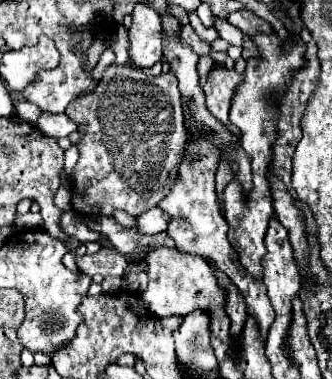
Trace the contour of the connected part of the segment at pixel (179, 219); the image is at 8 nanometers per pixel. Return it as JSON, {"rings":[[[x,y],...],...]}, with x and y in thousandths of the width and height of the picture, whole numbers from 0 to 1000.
{"rings":[[[563,354],[563,380],[557,380],[551,401],[557,406],[551,406],[551,427],[539,438],[539,459],[515,480],[509,512],[473,538],[491,559],[503,559],[515,570],[515,586],[503,596],[503,617],[527,633],[527,649],[545,665],[636,681],[654,697],[654,707],[696,734],[696,744],[738,781],[744,823],[750,823],[750,834],[768,839],[786,892],[804,897],[810,860],[828,839],[822,807],[816,807],[810,781],[804,781],[804,760],[786,739],[774,744],[768,734],[756,734],[732,712],[732,702],[720,697],[714,665],[702,660],[696,639],[684,633],[684,612],[690,612],[684,580],[666,565],[666,549],[654,538],[648,454],[654,454],[654,433],[660,433],[660,396],[648,396],[648,380],[636,375],[636,354],[605,354],[605,369],[587,369],[587,354]]]}

